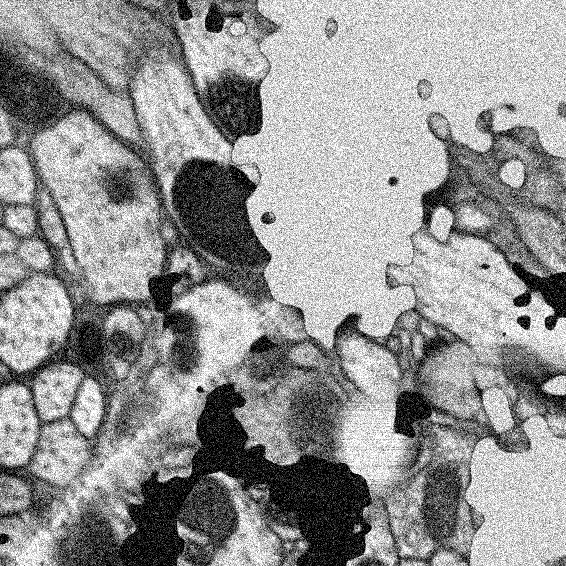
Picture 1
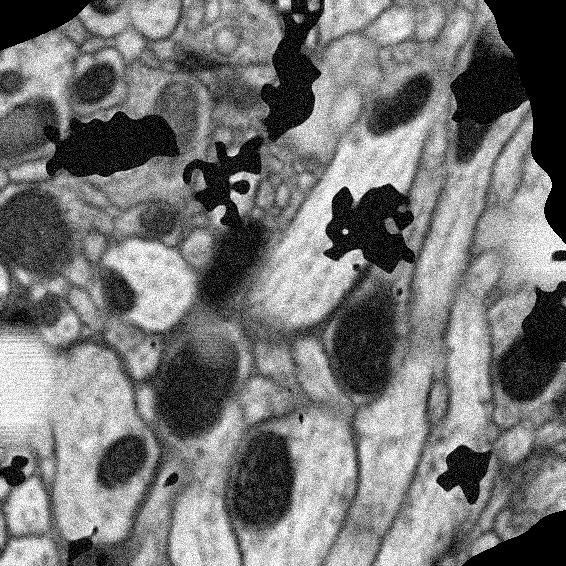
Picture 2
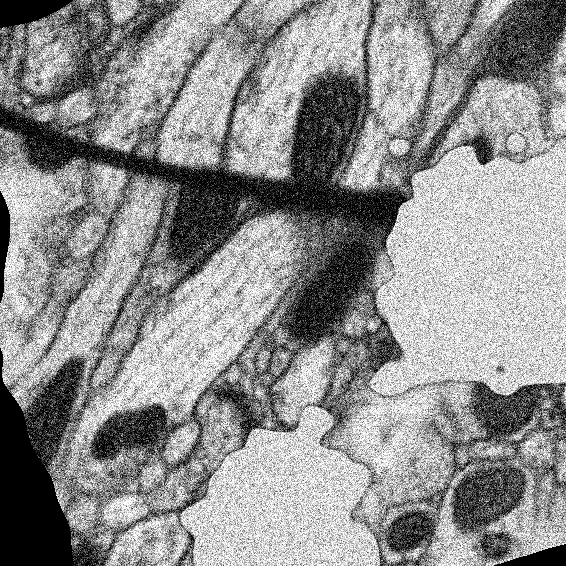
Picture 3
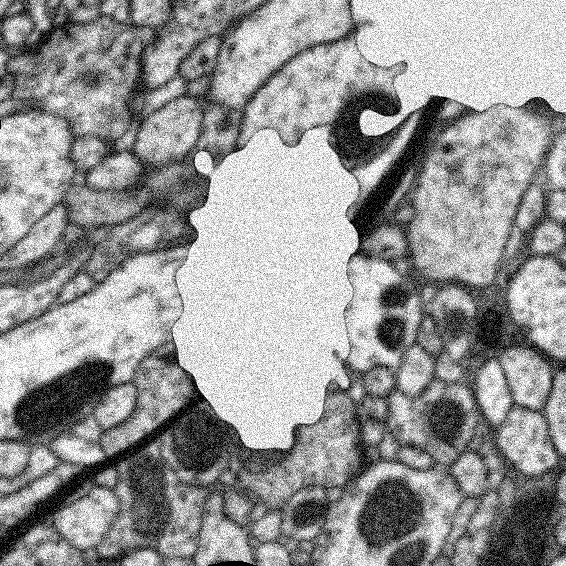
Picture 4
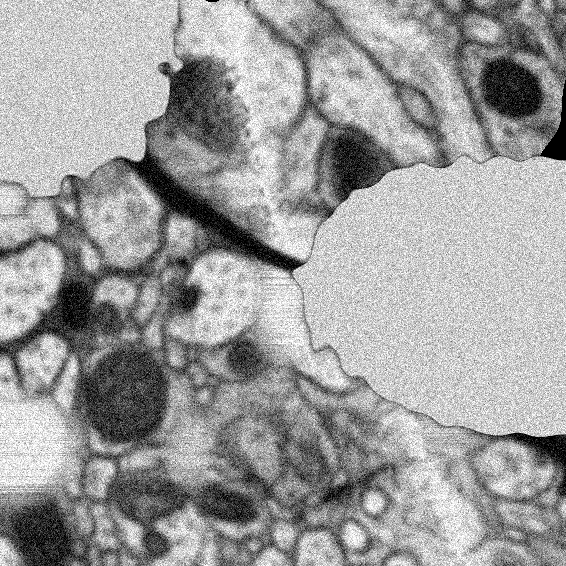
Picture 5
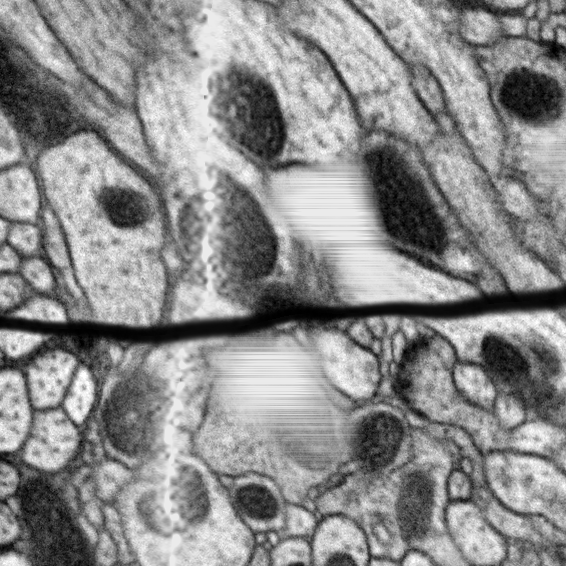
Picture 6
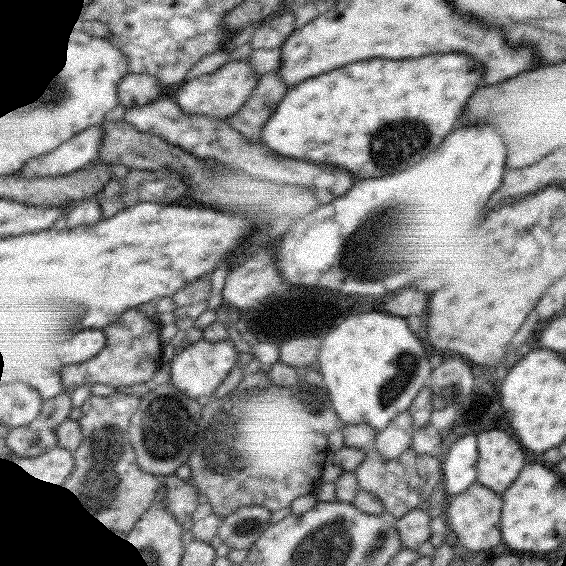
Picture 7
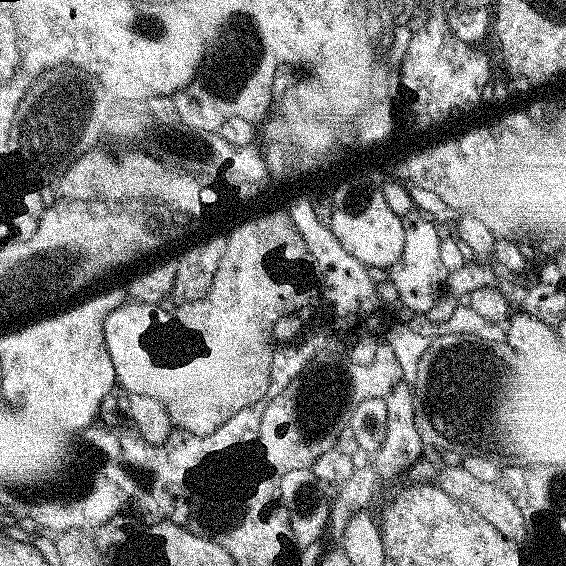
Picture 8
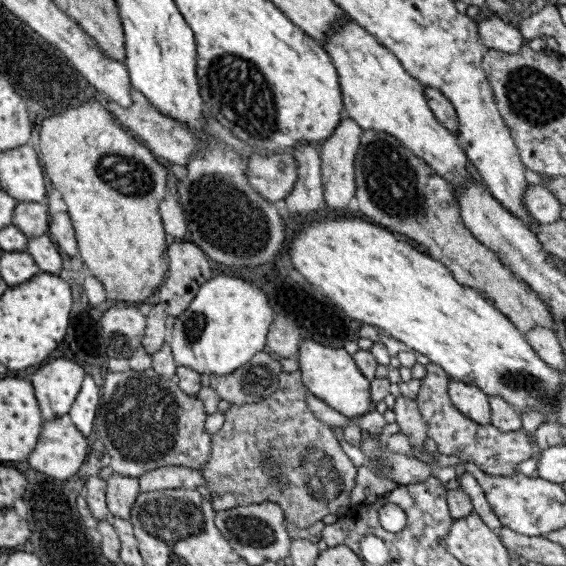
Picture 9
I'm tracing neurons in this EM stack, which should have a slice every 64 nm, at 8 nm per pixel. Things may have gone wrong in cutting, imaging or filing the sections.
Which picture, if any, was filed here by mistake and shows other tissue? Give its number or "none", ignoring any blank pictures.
8

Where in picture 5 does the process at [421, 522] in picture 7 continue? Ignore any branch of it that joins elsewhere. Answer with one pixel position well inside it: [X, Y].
[101, 473]

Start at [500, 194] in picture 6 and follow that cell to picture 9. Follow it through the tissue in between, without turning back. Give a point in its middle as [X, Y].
[539, 203]

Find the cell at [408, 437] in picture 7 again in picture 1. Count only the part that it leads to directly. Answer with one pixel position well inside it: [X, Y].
[161, 384]

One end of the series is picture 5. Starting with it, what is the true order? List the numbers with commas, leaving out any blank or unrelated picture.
5, 9, 2, 3, 6, 1, 4, 7

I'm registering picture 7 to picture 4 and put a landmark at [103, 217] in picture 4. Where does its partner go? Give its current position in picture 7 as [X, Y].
[124, 156]

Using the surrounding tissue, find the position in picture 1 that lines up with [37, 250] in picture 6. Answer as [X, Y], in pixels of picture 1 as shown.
[35, 233]

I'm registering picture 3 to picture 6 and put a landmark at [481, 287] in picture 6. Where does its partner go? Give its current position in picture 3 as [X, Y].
[145, 305]

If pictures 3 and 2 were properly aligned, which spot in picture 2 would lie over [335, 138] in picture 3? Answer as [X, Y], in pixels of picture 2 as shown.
[251, 471]

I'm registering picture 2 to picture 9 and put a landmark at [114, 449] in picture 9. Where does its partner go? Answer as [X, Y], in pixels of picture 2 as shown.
[1, 217]

